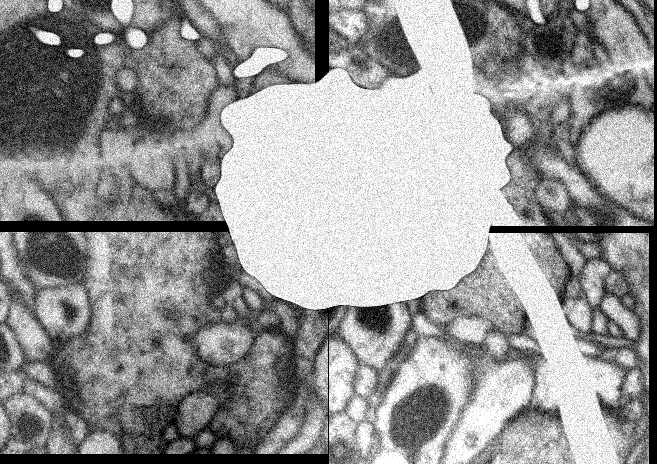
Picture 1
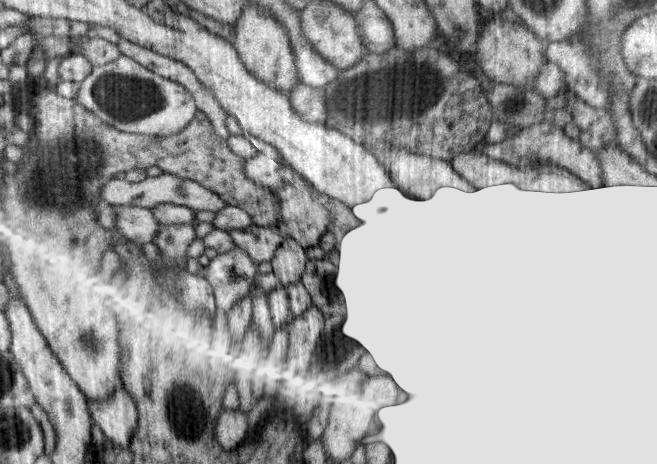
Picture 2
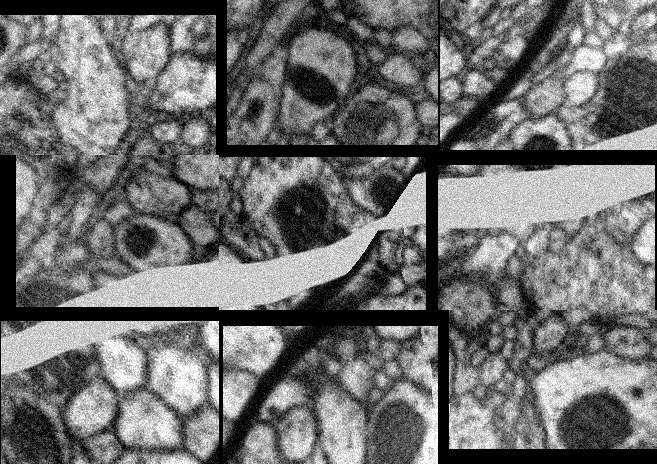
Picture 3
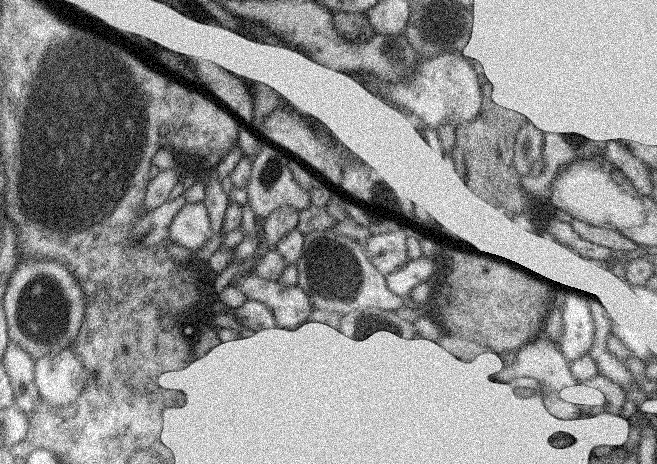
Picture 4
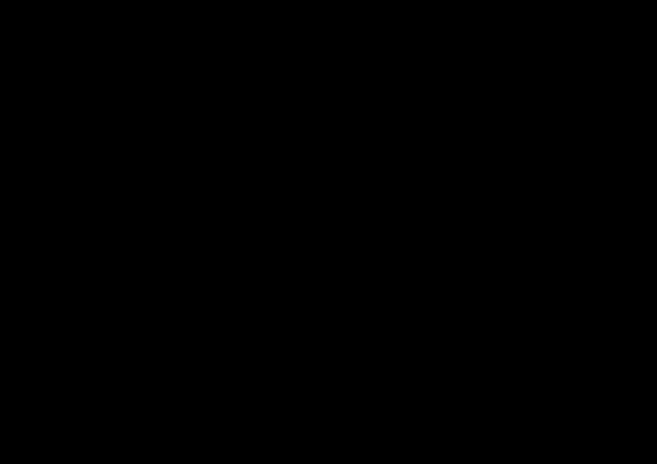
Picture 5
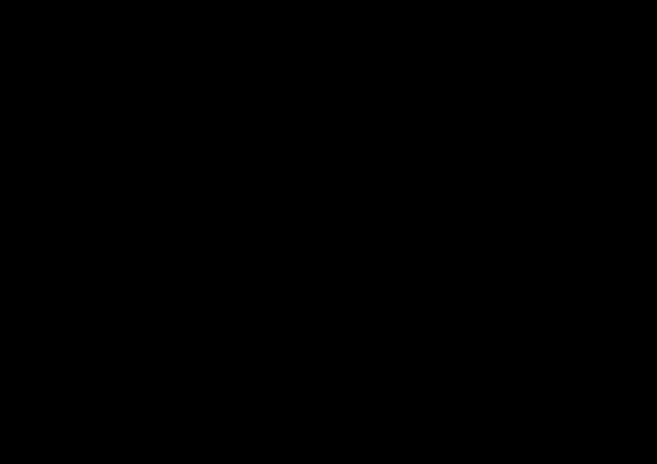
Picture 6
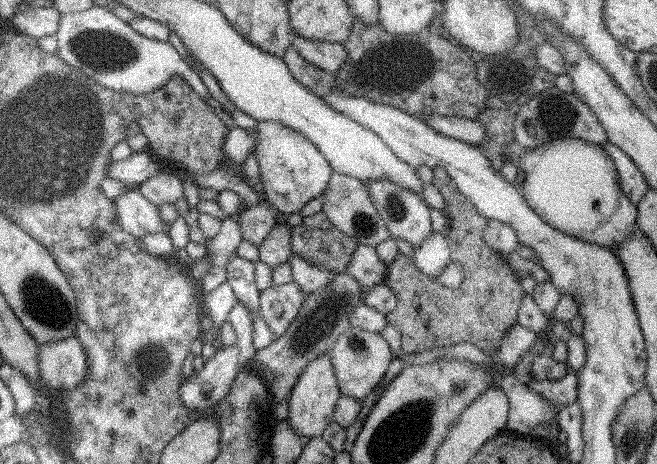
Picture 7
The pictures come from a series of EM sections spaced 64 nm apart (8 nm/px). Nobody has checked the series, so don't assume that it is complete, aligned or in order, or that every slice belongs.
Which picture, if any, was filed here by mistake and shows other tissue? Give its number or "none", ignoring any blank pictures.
3

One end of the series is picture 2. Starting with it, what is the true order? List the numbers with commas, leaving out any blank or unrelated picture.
2, 7, 1, 4

